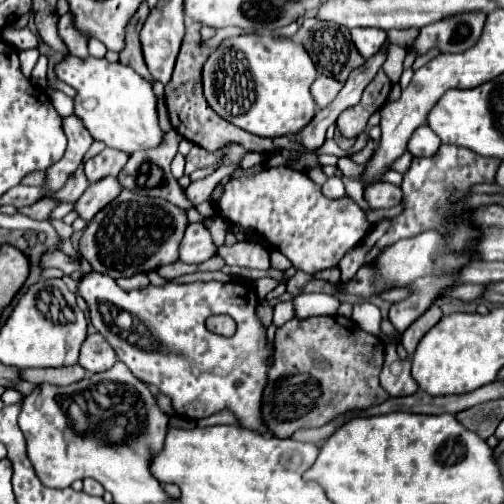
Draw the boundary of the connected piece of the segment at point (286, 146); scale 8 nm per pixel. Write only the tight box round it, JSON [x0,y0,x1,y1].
[166,18,320,170]

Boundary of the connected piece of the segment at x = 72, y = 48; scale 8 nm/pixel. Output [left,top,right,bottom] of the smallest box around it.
[58,14,88,58]

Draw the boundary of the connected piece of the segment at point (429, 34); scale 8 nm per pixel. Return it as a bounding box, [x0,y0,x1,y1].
[414,12,484,54]

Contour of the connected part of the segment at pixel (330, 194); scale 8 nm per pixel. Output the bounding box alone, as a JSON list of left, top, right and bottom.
[322,176,346,200]

